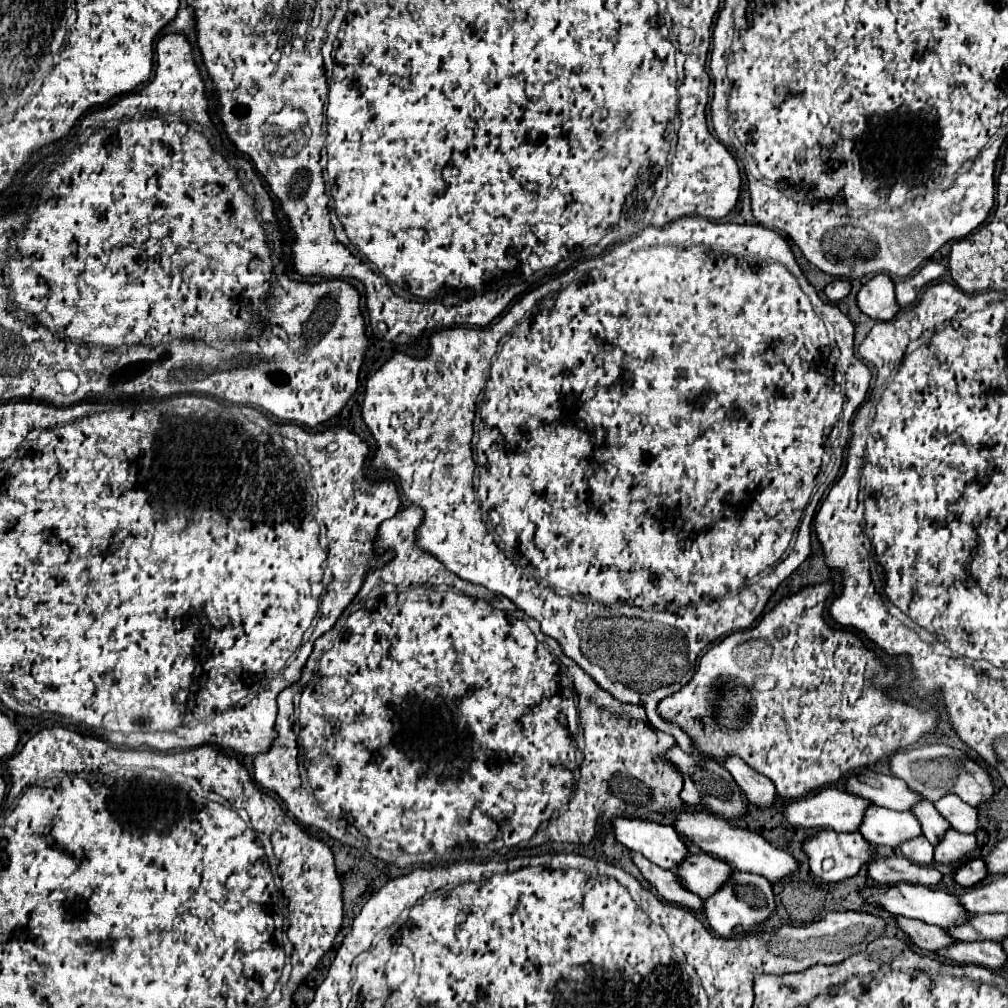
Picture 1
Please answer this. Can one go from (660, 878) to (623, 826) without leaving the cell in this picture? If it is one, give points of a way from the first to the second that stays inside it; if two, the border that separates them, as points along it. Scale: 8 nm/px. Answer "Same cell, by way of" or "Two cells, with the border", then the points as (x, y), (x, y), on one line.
Two cells, with the border (629, 850), (641, 853), (646, 859), (658, 865), (658, 867), (674, 871)

